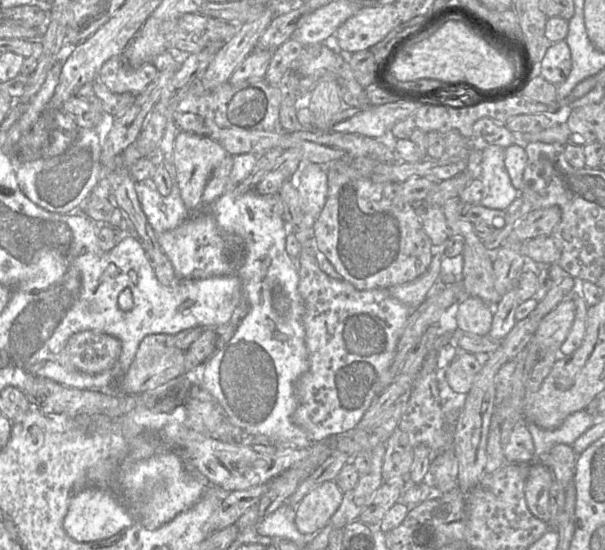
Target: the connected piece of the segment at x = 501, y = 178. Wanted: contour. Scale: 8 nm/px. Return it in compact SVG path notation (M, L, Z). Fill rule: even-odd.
M491 145L483 150L480 179L484 197L480 205L495 210L505 210L520 193L511 183L504 164L505 148Z

